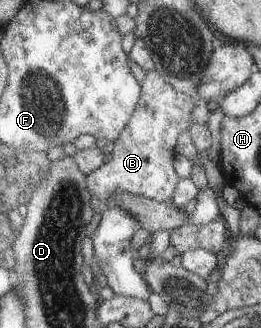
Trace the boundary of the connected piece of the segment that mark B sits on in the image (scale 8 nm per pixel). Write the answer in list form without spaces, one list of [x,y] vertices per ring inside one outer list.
[[[153,68],[144,72],[144,78],[139,82],[139,97],[130,118],[118,133],[114,140],[108,142],[113,148],[108,151],[110,160],[102,163],[98,168],[85,175],[85,185],[89,194],[89,203],[95,212],[101,212],[106,207],[106,198],[110,192],[127,192],[149,198],[150,200],[168,201],[174,192],[174,186],[179,178],[172,166],[173,146],[182,131],[188,131],[194,122],[190,116],[190,110],[197,101],[196,96],[187,95],[184,92],[174,90],[170,84],[166,84],[160,74]]]

